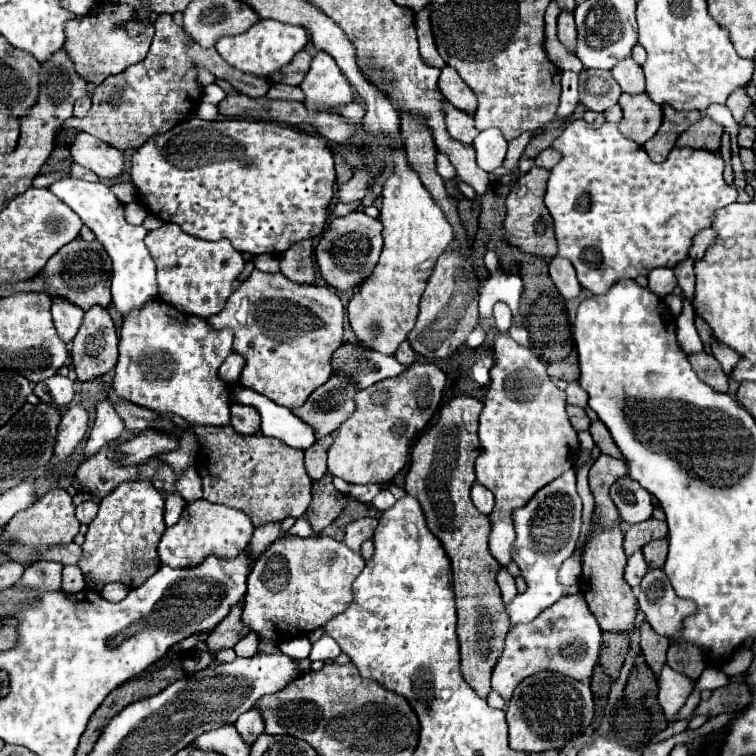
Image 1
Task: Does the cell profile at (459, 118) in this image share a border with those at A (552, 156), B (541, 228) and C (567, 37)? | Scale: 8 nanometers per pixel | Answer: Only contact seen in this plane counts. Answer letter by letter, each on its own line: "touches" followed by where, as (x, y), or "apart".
A: apart
B: apart
C: apart

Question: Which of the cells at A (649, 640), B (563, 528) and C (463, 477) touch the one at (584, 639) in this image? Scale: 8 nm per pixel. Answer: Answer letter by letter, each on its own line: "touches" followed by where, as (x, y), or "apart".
A: apart
B: touches (545, 609)
C: touches (498, 657)

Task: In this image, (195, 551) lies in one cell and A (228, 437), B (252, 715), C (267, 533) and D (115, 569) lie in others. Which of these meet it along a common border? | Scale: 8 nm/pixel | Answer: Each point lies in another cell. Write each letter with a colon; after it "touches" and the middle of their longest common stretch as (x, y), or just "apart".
A: touches (231, 507)
B: apart
C: touches (249, 540)
D: touches (157, 546)

